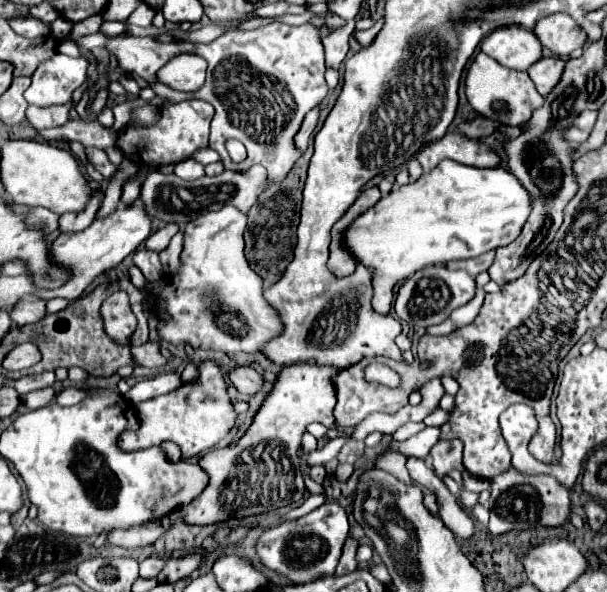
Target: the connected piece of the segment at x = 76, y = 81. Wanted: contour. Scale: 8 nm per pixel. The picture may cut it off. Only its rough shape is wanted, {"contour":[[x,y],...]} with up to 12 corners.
{"contour":[[55,53],[31,75],[29,105],[65,105],[87,61]]}

